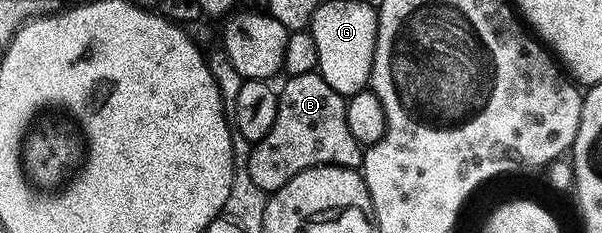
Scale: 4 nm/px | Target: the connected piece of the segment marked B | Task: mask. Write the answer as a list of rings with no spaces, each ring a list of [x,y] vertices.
[[[315,72],[292,76],[278,90],[276,120],[264,140],[253,143],[247,170],[252,181],[265,192],[284,188],[292,176],[313,166],[343,166],[358,170],[364,148],[348,129],[346,98]]]

